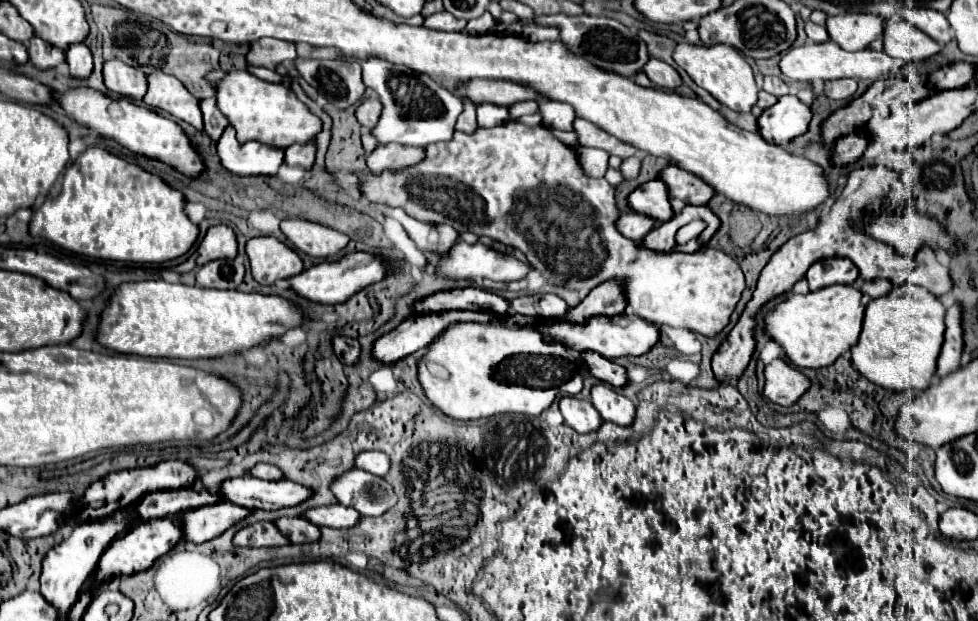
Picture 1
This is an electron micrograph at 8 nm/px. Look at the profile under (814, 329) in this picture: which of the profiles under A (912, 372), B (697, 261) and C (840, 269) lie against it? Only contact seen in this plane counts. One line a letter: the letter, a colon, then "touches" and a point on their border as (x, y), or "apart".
A: touches (861, 329)
B: apart
C: touches (832, 285)

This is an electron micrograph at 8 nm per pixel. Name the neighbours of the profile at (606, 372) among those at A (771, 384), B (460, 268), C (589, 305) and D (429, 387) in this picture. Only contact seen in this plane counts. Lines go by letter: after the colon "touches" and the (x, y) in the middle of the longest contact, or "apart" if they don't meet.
A: apart
B: apart
C: apart
D: touches (585, 363)

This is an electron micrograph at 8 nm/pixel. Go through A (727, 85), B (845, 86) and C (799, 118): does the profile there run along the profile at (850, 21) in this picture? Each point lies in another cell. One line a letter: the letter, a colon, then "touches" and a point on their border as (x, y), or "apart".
A: apart
B: apart
C: apart

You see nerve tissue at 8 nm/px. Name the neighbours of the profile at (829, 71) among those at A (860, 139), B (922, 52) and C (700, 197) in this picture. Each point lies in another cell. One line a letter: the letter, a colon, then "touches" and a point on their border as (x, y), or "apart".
A: apart
B: touches (890, 55)
C: apart

